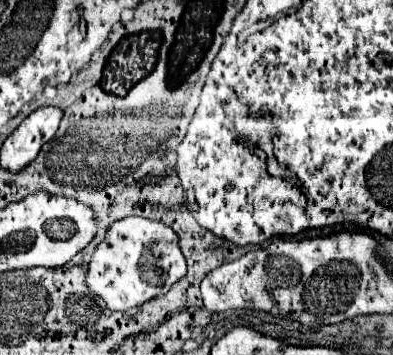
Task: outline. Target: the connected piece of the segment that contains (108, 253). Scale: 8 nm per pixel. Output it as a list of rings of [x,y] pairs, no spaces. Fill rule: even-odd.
[[[126,217],[106,230],[105,237],[90,259],[86,283],[92,293],[100,295],[108,309],[126,311],[138,307],[152,297],[166,293],[187,273],[187,263],[180,249],[178,235],[162,221],[148,221],[142,217]],[[130,245],[130,249],[128,249]],[[152,247],[154,263],[144,255]],[[156,265],[156,267],[154,267]]]

